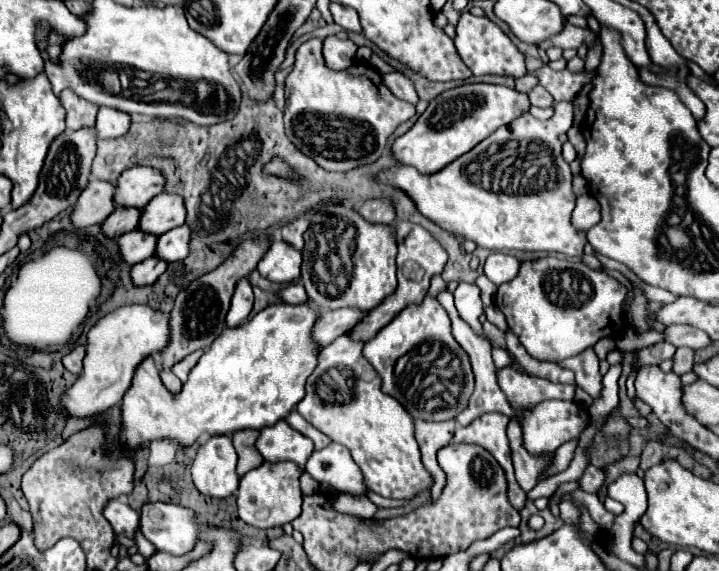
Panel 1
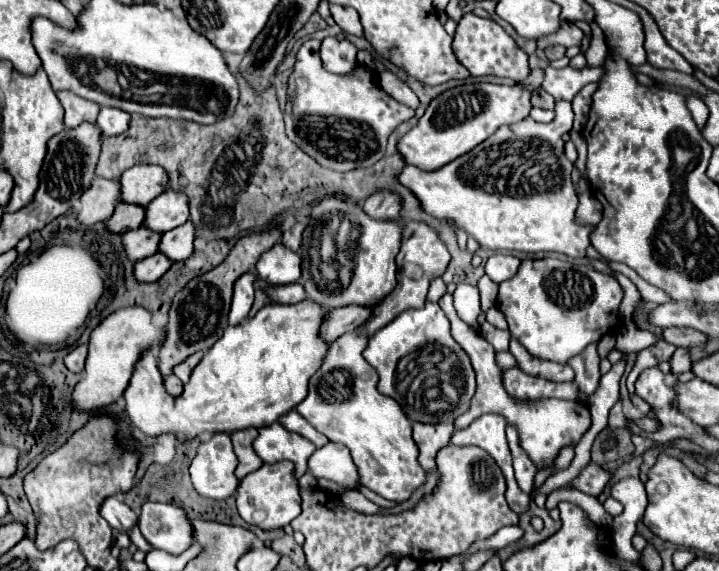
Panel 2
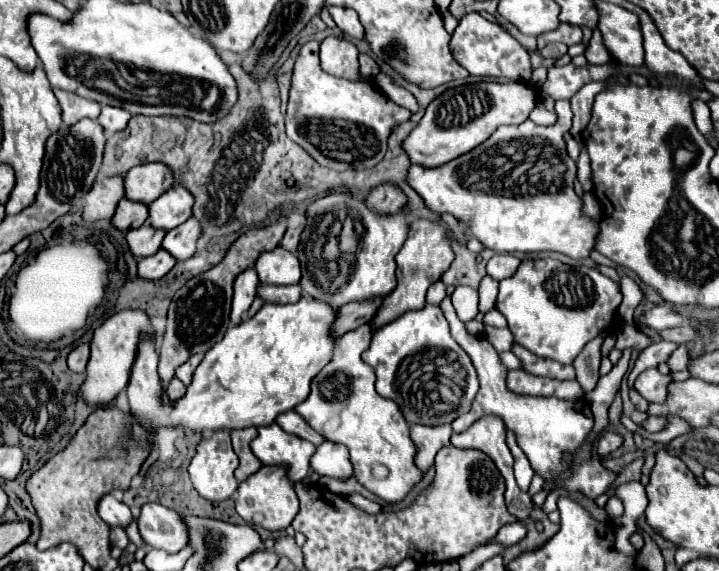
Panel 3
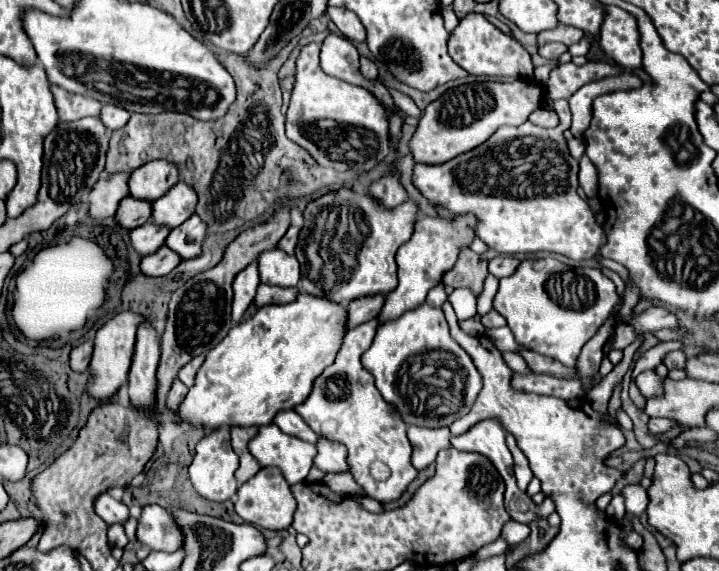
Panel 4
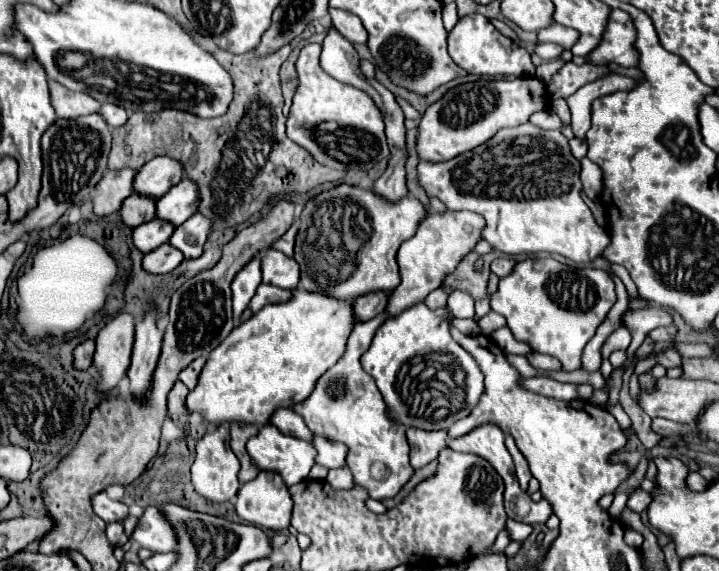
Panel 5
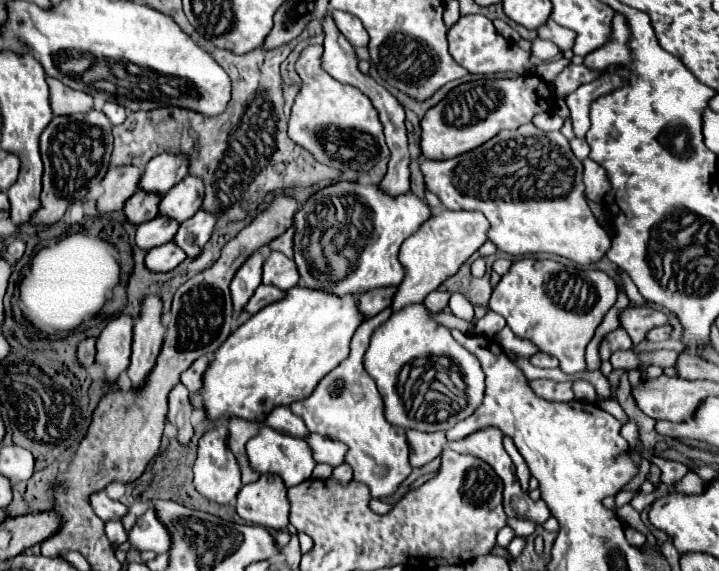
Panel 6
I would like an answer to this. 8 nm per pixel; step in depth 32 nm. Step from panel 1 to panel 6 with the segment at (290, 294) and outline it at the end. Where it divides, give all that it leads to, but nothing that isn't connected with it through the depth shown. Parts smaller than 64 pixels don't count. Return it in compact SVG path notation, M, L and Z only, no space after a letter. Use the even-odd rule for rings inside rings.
M260 284L260 286L256 288L256 292L254 292L254 296L250 298L246 310L248 310L250 314L256 314L256 312L262 310L264 306L268 306L268 304L272 304L272 302L278 302L278 300L282 300L284 296L286 296L284 290L280 290L280 288L276 288L276 286Z

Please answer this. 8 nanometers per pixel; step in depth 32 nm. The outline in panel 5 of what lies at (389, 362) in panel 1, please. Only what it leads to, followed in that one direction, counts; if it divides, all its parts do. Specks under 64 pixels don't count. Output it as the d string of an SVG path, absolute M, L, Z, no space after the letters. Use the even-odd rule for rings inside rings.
M416 304L408 310L404 310L396 318L388 318L378 330L372 340L372 346L362 356L364 370L376 380L376 386L380 394L384 396L384 402L388 404L390 418L402 422L404 426L414 426L422 430L448 430L456 420L468 416L468 412L476 406L482 390L484 390L484 376L480 368L474 364L474 358L450 336L450 328L444 318L444 310L432 310L426 304ZM416 356L418 370L410 372L410 376L404 378L404 382L398 382L400 368Z

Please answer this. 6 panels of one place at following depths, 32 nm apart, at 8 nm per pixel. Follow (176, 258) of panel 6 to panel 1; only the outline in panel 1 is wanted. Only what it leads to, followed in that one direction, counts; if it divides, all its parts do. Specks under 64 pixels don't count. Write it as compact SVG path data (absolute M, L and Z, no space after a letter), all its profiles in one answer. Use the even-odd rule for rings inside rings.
M148 258L136 266L132 266L130 270L130 278L134 286L152 286L156 282L156 278L164 272L166 262L158 260L158 258Z

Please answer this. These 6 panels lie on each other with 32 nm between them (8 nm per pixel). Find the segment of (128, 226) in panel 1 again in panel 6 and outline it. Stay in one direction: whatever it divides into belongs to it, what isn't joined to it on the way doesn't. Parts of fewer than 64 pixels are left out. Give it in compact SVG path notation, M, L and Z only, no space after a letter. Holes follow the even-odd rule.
M138 190L134 196L130 196L126 200L124 216L134 226L138 226L142 222L148 222L148 220L158 216L158 202L160 202L160 196Z

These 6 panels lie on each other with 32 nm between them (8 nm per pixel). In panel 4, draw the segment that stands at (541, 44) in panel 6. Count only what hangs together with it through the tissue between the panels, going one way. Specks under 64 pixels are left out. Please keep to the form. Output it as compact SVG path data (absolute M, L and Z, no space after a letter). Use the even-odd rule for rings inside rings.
M552 42L552 44L544 44L544 46L540 46L540 48L538 48L538 54L540 54L542 58L546 58L546 60L558 60L566 50L568 50L568 48L566 48L564 44L560 44L560 42Z

